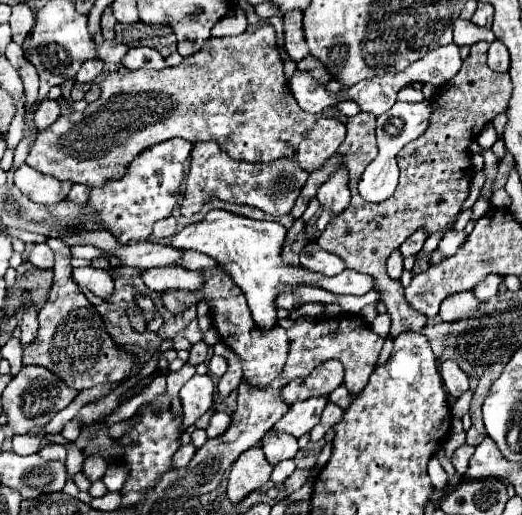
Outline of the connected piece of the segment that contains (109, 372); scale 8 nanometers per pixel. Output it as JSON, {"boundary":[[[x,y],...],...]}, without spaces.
{"boundary":[[[50,238],[48,246],[54,252],[54,282],[46,304],[38,310],[38,336],[22,350],[22,362],[48,368],[58,378],[62,378],[68,388],[78,392],[96,384],[124,380],[132,372],[136,356],[112,340],[102,316],[74,284],[68,246],[58,238]]]}

